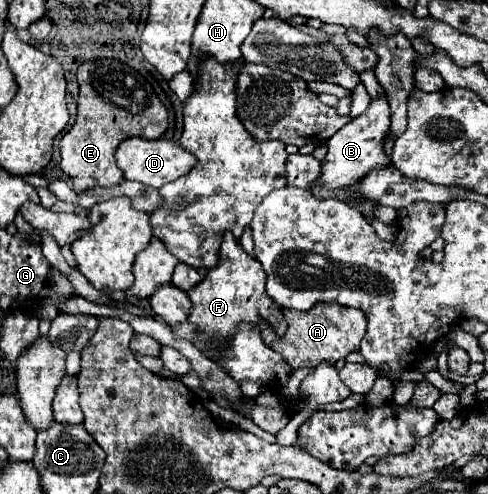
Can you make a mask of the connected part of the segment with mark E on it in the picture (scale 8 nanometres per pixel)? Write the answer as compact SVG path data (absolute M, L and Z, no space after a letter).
M97 59L91 63L83 63L77 71L79 81L79 103L77 103L77 121L73 129L63 135L59 143L61 151L61 169L73 181L73 191L83 193L93 187L111 187L123 181L119 167L115 165L115 151L121 141L129 137L143 137L143 139L159 139L167 129L167 109L157 99L151 85L131 67L123 67L119 61L113 59Z

